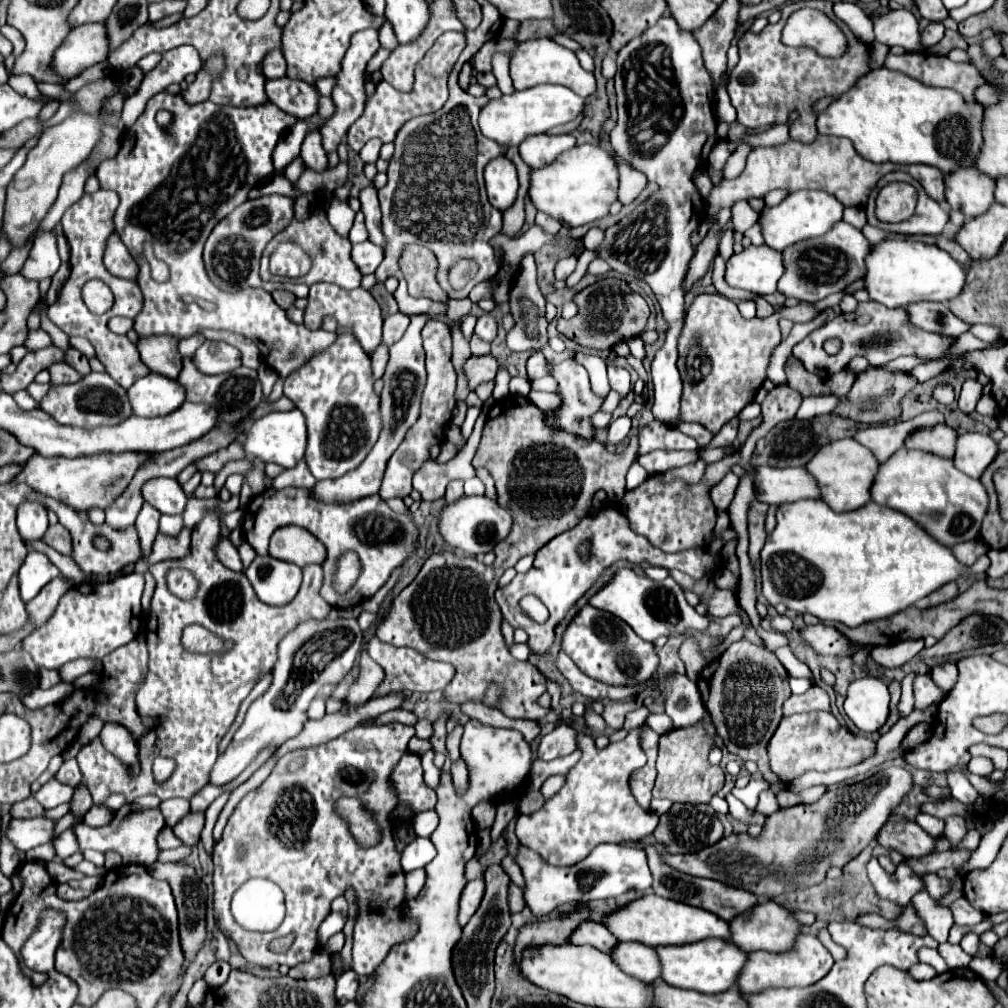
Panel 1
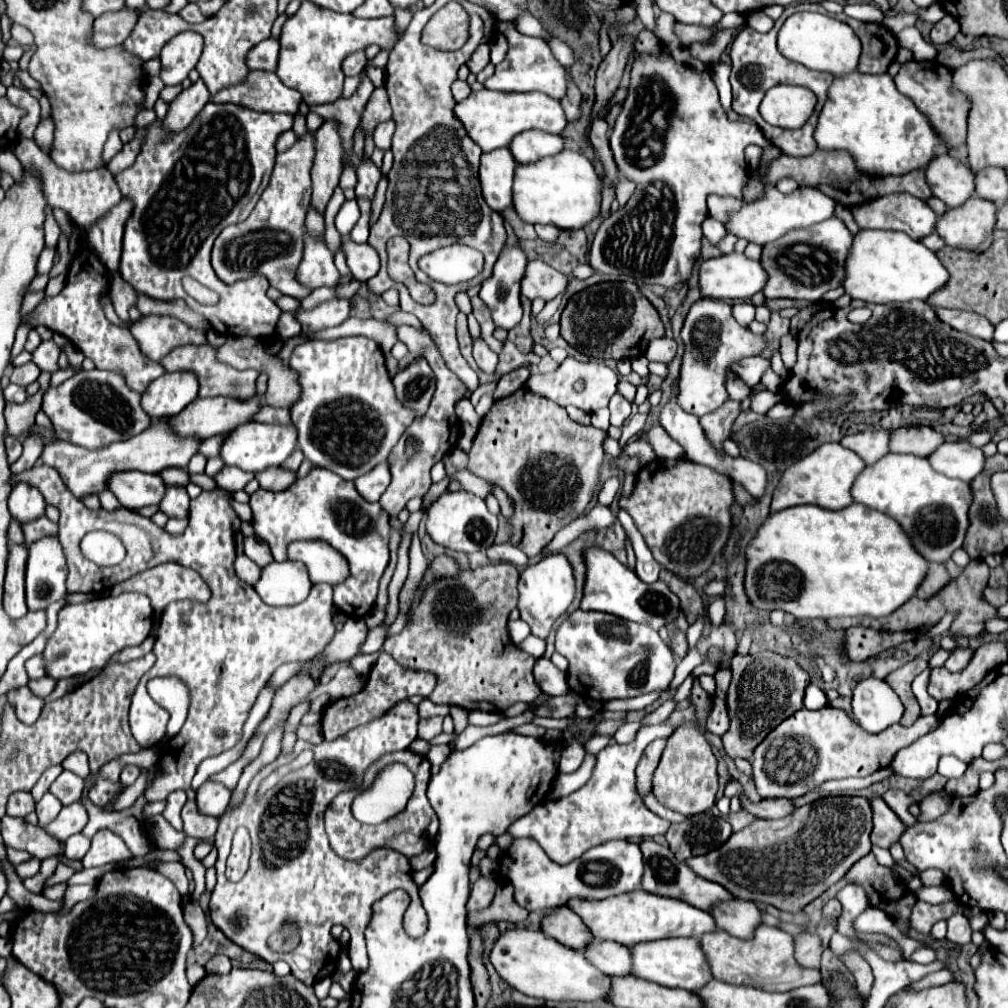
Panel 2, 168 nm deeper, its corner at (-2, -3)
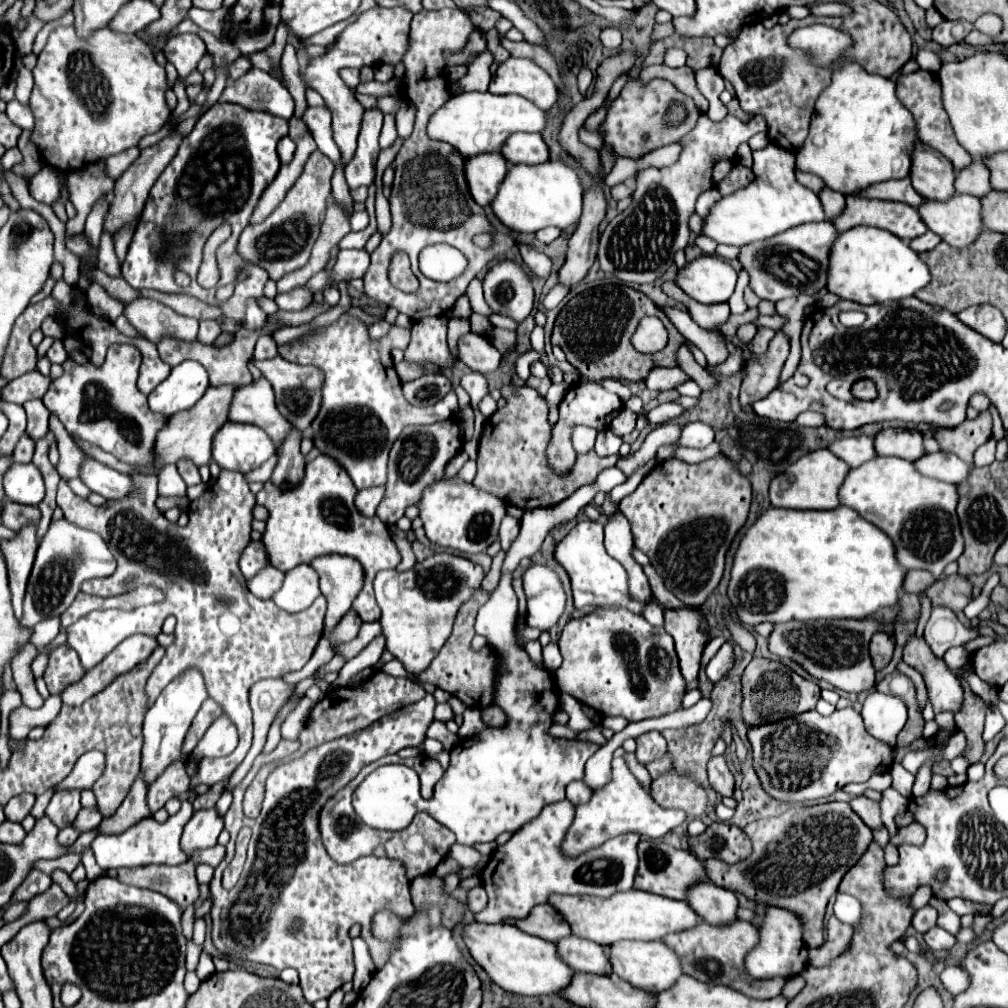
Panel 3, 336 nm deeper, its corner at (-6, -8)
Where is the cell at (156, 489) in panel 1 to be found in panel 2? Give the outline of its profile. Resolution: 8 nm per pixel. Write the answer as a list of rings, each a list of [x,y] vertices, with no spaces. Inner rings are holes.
[[[124,471],[110,477],[108,489],[124,507],[140,509],[146,505],[160,505],[160,501],[164,499],[166,483],[160,475],[156,477],[142,471]]]

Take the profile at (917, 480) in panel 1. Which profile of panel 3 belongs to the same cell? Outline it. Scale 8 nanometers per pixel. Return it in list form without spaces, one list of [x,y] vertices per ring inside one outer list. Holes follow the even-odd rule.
[[[876,456],[876,460],[850,470],[840,486],[840,504],[850,506],[864,520],[884,530],[896,548],[898,564],[906,570],[928,570],[938,580],[942,570],[958,560],[964,550],[956,516],[956,486],[918,474],[908,460]]]

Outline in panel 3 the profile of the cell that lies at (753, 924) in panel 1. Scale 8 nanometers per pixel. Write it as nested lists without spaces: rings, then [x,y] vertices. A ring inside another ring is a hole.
[[[708,878],[704,880],[704,884],[696,884],[696,888],[688,892],[686,902],[702,920],[710,924],[726,924],[736,920],[738,900],[734,892],[712,884]]]

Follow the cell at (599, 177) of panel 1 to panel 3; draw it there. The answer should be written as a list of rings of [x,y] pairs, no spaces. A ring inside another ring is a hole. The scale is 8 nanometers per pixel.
[[[548,160],[536,166],[516,164],[510,166],[496,198],[492,200],[492,210],[496,218],[514,232],[538,232],[546,226],[556,226],[564,230],[566,226],[580,220],[582,214],[582,184],[574,168],[556,160]]]

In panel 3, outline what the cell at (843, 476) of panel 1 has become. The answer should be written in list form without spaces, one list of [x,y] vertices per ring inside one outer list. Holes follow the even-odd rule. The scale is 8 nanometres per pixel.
[[[820,448],[808,452],[798,462],[788,466],[780,476],[770,482],[770,502],[776,508],[796,508],[796,510],[832,510],[838,508],[838,488],[848,474],[848,464],[838,460],[830,450]]]

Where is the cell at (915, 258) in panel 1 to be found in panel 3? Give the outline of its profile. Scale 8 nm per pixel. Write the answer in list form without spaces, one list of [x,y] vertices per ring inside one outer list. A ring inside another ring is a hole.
[[[850,228],[832,244],[828,266],[828,292],[858,304],[882,304],[914,296],[930,282],[928,266],[898,236],[880,228]]]

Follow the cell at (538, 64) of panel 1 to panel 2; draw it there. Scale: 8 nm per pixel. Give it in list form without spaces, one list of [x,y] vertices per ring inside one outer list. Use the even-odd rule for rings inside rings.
[[[498,23],[496,27],[500,33],[506,35],[510,49],[506,59],[500,65],[496,65],[496,73],[490,79],[486,79],[484,87],[496,89],[496,91],[542,91],[550,97],[562,99],[572,81],[572,73],[552,55],[548,43],[538,37],[520,35],[510,23]]]

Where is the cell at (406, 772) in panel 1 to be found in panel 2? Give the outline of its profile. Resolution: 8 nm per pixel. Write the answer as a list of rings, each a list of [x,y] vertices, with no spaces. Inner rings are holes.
[[[404,749],[404,751],[396,751],[396,753],[388,753],[384,755],[380,761],[376,761],[364,775],[364,783],[360,789],[350,789],[350,791],[342,791],[340,795],[336,795],[336,799],[330,803],[330,807],[326,809],[326,833],[330,837],[330,845],[332,849],[344,857],[344,859],[350,859],[350,861],[360,861],[364,859],[374,847],[390,847],[406,857],[414,857],[418,853],[422,853],[424,849],[432,847],[434,845],[434,837],[436,837],[436,831],[438,831],[438,817],[436,813],[432,811],[432,805],[428,803],[428,797],[426,797],[426,787],[428,787],[428,781],[430,781],[430,763],[424,755],[418,755],[418,753],[412,753],[410,749]],[[388,763],[404,763],[412,773],[414,773],[414,779],[416,779],[416,787],[414,787],[414,793],[406,805],[404,811],[400,811],[400,815],[394,815],[392,819],[380,823],[380,825],[364,825],[360,823],[354,815],[352,815],[352,799],[368,789],[372,785],[372,779],[376,779],[376,775],[388,765]]]

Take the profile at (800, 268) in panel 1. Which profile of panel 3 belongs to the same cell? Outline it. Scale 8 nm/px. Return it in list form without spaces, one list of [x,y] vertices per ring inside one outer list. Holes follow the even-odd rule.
[[[828,220],[800,224],[796,228],[790,228],[788,232],[782,232],[780,236],[772,236],[772,240],[760,240],[740,246],[738,262],[750,276],[750,288],[764,300],[778,302],[782,298],[798,294],[814,294],[826,286],[828,254],[838,234],[840,232]]]

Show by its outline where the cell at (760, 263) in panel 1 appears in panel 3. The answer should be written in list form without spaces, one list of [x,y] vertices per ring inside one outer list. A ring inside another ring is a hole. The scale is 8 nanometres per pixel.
[[[704,254],[676,272],[676,286],[696,302],[718,304],[732,296],[736,272],[726,260]]]

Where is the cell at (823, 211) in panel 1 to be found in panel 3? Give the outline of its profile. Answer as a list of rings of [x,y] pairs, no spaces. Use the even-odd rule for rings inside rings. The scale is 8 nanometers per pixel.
[[[768,144],[762,150],[754,152],[754,180],[728,194],[722,196],[704,218],[702,234],[712,238],[718,244],[744,246],[756,240],[772,238],[788,228],[806,222],[824,220],[824,210],[820,198],[806,186],[802,186],[794,176],[794,152],[784,152],[784,148],[776,148],[776,144]]]

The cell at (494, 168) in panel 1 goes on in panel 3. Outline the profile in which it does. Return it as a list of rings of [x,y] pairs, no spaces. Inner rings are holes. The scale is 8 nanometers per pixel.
[[[486,152],[484,156],[472,156],[464,162],[464,174],[468,176],[468,190],[480,206],[488,206],[496,196],[498,184],[508,172],[508,162],[500,152]]]

